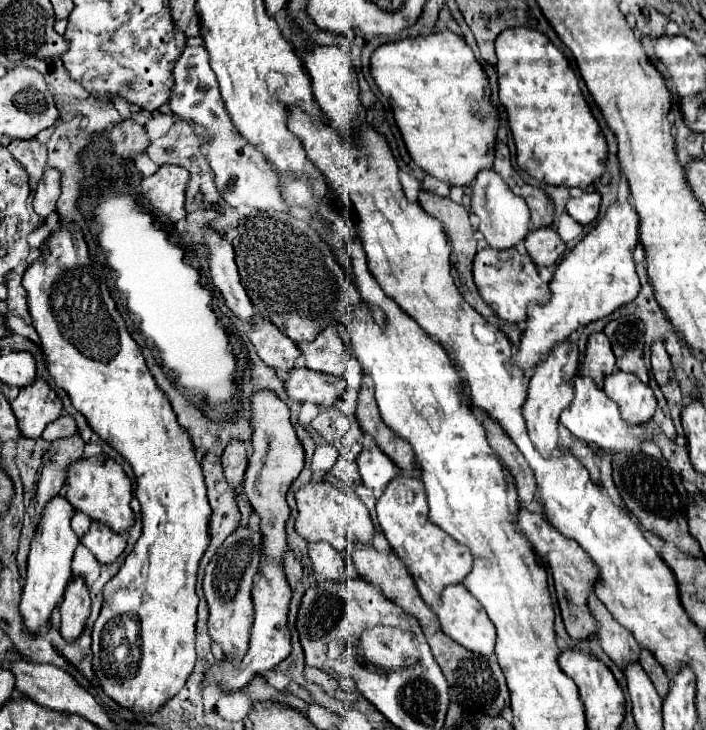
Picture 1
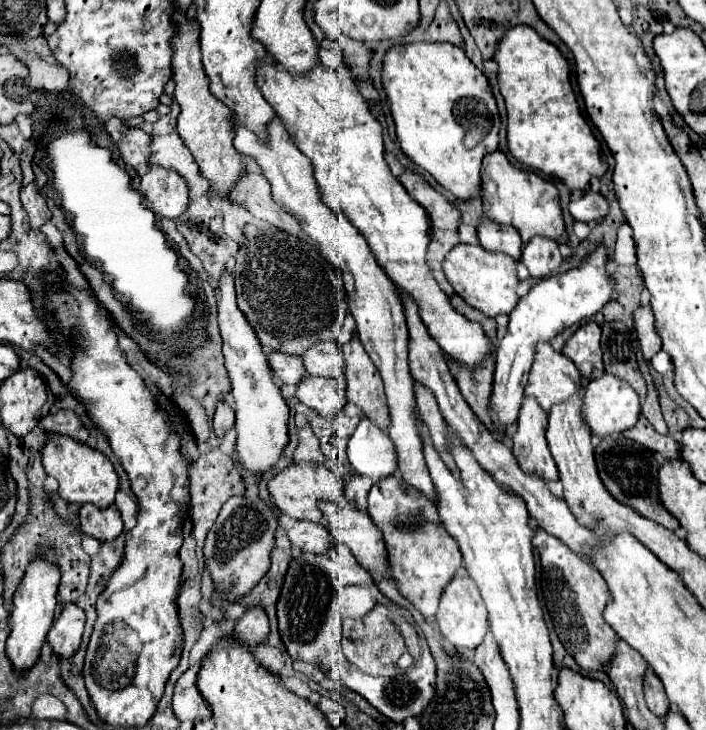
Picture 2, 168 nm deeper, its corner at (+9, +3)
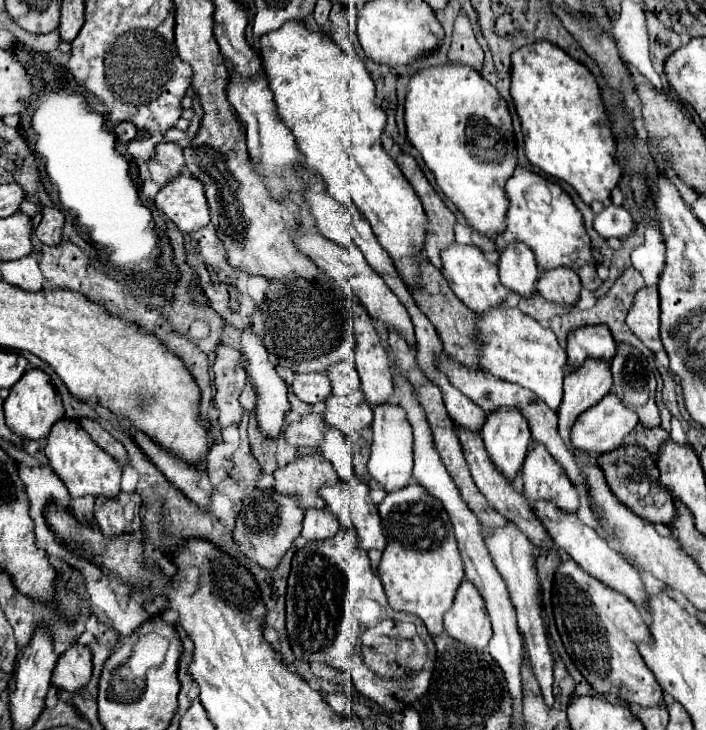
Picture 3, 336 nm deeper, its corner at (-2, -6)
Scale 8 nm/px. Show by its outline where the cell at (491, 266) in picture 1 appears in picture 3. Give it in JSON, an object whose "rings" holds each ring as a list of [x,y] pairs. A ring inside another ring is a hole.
{"rings":[[[450,244],[446,246],[442,252],[442,274],[446,278],[446,282],[450,284],[452,292],[470,308],[476,312],[484,312],[492,306],[498,306],[504,302],[506,294],[510,292],[508,288],[504,288],[498,280],[498,268],[494,264],[490,264],[484,254],[476,248],[476,246],[464,246],[464,244]]]}

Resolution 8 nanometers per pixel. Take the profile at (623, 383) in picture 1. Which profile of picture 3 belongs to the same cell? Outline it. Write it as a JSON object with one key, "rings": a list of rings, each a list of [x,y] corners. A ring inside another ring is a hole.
{"rings":[[[608,394],[596,406],[588,408],[586,412],[582,412],[576,418],[576,422],[574,422],[572,430],[570,430],[570,442],[572,442],[572,446],[576,450],[588,452],[588,454],[592,454],[592,452],[596,452],[596,454],[612,452],[614,448],[618,448],[622,444],[622,438],[636,428],[636,424],[638,424],[636,412],[626,408],[616,394]]]}

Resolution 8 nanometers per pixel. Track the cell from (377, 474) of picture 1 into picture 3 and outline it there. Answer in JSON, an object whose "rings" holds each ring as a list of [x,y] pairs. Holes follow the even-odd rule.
{"rings":[[[394,404],[394,410],[374,406],[372,430],[374,430],[374,442],[372,442],[370,462],[368,462],[370,476],[386,492],[408,486],[410,476],[412,476],[412,442],[414,442],[414,438],[412,438],[412,426],[408,424],[404,408],[398,406],[398,404]]]}

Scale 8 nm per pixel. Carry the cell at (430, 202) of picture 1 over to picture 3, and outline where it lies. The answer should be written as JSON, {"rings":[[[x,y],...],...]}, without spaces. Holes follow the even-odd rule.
{"rings":[[[400,154],[394,160],[400,166],[406,180],[410,182],[410,186],[414,188],[416,196],[420,198],[420,202],[424,206],[424,212],[426,212],[426,218],[428,218],[428,234],[426,234],[426,240],[424,240],[424,252],[428,254],[430,262],[436,268],[442,268],[440,250],[454,242],[456,218],[446,208],[446,204],[436,194],[436,190],[430,186],[430,182],[422,174],[418,162],[410,154]]]}

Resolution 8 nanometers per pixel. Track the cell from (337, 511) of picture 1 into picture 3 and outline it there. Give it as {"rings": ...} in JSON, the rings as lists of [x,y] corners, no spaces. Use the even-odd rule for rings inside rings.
{"rings":[[[318,452],[298,456],[294,462],[278,468],[274,472],[274,490],[280,494],[298,494],[300,506],[308,508],[324,508],[324,500],[318,490],[322,484],[336,482],[338,474],[332,464]]]}

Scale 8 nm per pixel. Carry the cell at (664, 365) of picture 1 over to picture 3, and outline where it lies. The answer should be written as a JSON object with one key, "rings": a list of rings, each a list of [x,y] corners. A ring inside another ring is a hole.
{"rings":[[[642,288],[636,292],[634,304],[628,312],[628,328],[648,346],[652,352],[662,350],[660,342],[660,302],[658,288]]]}

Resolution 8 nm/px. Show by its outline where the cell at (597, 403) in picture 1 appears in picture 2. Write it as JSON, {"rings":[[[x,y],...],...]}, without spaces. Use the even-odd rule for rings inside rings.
{"rings":[[[539,343],[525,395],[537,397],[539,405],[545,411],[551,411],[553,405],[565,403],[573,395],[583,397],[583,387],[581,371],[549,343]]]}

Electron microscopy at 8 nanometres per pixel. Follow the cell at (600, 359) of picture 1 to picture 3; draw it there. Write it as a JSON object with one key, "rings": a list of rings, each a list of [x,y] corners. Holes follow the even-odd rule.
{"rings":[[[604,324],[576,328],[568,336],[568,346],[566,346],[568,370],[572,372],[580,368],[580,364],[584,364],[584,360],[588,358],[604,358],[610,362],[614,356],[614,348],[616,342],[612,340],[612,334],[608,332],[608,328],[604,328]]]}

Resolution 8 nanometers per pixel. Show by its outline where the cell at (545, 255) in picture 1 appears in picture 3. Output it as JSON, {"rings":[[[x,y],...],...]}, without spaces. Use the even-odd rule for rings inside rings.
{"rings":[[[554,268],[542,272],[536,284],[536,292],[540,296],[564,306],[574,306],[580,296],[580,290],[582,290],[580,278],[570,268]]]}

